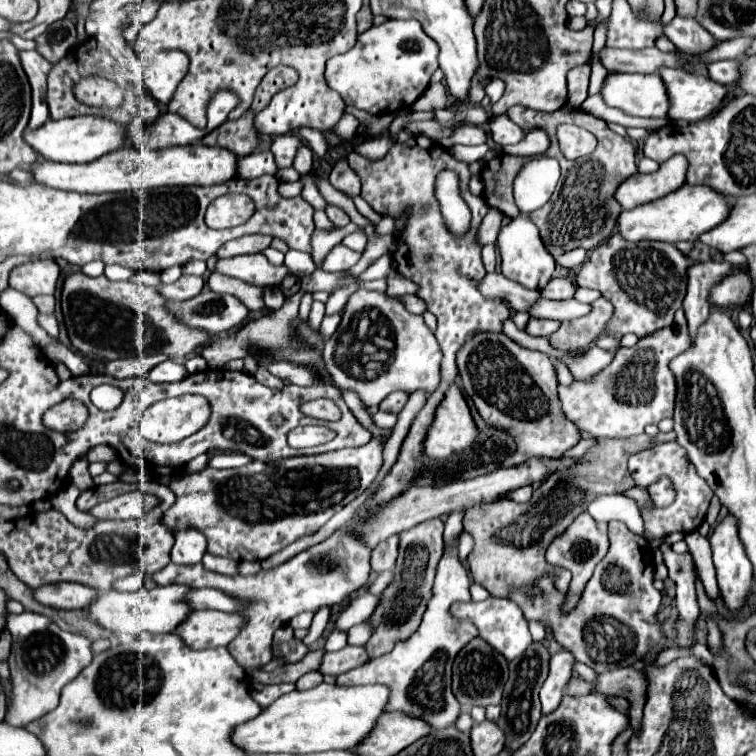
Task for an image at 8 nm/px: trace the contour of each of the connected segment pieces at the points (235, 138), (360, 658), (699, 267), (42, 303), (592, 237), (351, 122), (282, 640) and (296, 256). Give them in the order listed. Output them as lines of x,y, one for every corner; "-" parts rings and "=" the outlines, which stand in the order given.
249,112
235,122
229,122
229,120
223,122
213,132
203,136
201,144
219,146
219,148
225,148
237,156
247,156
259,144
257,132
253,128
253,114
=
357,646
357,648
341,648
339,652
327,652
323,654
323,660
321,660
321,666
319,666
319,672
321,674
331,674
331,676
339,676
355,666
361,666
365,664
369,658
367,658
367,652
363,646
=
697,262
695,268
689,270
689,280
687,280
687,296
683,302
683,310
689,322
689,332
691,338
695,336
697,328
701,322
707,320
709,316
709,292
711,288
721,282
727,272
733,268
729,262
=
35,296
33,304
39,308
39,312
45,312
45,314
53,314
53,310
55,310
55,298
53,296
=
513,106
513,108
509,108
507,116
525,134
533,132
535,128
549,132
551,128
557,128
557,124
575,124
575,126
589,130
599,140
597,150
589,158
581,158
575,162
569,162
569,160
565,160
565,156
561,156
561,152
557,148
557,140
553,140
549,144
547,152
543,152
543,154
559,160
561,180
559,180
551,200
543,208
531,212
531,216
529,216
531,222
539,228
545,246
549,248
549,252
555,258
573,248
593,250
597,244
601,244
601,240
605,240
613,234
613,228
617,224
617,212
621,212
621,206
617,204
617,200
613,200
613,192
617,190
617,184
621,180
625,180
625,176
631,176
637,172
635,146
629,140
625,140
623,136
609,130
609,126
603,120
599,120
583,110
571,110
571,112
557,110
553,114
541,114
541,112
521,108
521,106
=
344,114
331,130
333,130
335,134
339,134
341,138
350,140
355,134
358,125
359,121
353,115
=
281,626
273,634
271,646
273,646
273,658
281,656
285,664
299,662
307,654
307,646
293,636
293,628
289,628
289,626
=
289,250
285,254
285,266
289,268
291,274
297,276
297,270
315,270
315,262
311,258
311,254
305,252
297,252
297,250

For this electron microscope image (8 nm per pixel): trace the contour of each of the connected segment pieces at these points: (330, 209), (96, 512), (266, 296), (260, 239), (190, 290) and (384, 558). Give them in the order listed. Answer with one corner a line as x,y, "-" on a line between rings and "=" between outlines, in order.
327,206
327,216
331,218
331,222
337,226
337,228
341,228
341,226
345,226
347,222
349,222
349,216
341,210
341,208
337,208
337,206
=
127,492
119,498
113,498
109,502
101,502
99,506
91,508
89,514
93,514
99,520
127,520
127,518
141,518
149,510
153,510
159,504
157,496
143,494
143,492
=
265,286
263,288
263,302
265,302
265,308
277,310
285,302
283,292
277,286
=
245,236
245,238
237,238
225,246
219,248
219,252
215,254
217,258
225,258
225,256
237,256
237,254
253,254
253,252
263,252
269,244
271,244
271,236
=
181,276
173,284
161,284
159,292
173,300
173,302
183,302
189,298
195,298
203,290
203,278
201,276
=
391,536
391,538
379,542
373,548
373,552
371,552
371,568
375,572
393,570
393,564
397,560
397,544
399,544
399,538

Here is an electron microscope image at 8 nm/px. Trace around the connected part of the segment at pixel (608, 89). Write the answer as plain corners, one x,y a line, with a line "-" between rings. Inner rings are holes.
607,74
601,96
607,106
643,118
667,118
669,100
657,74

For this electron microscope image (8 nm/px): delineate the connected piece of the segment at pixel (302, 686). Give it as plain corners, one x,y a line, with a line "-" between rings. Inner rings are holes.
311,672
311,674
301,676
301,678
295,682
295,686
297,686
297,690
309,690
309,688
321,684
321,682
323,682
323,676
321,676
319,672

